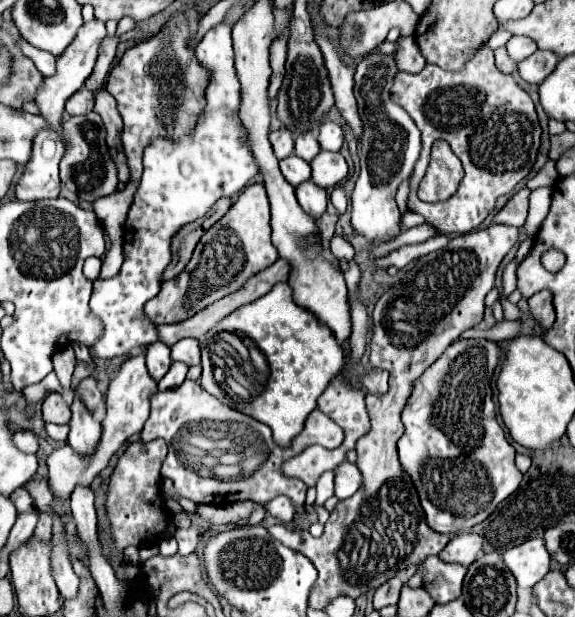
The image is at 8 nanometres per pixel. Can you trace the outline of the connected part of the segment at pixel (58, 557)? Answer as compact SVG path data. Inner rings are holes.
M55 544L55 550L53 550L53 574L55 574L55 582L57 582L57 588L59 588L61 596L65 600L75 598L77 592L79 592L79 578L71 568L69 558L65 556L63 544Z

